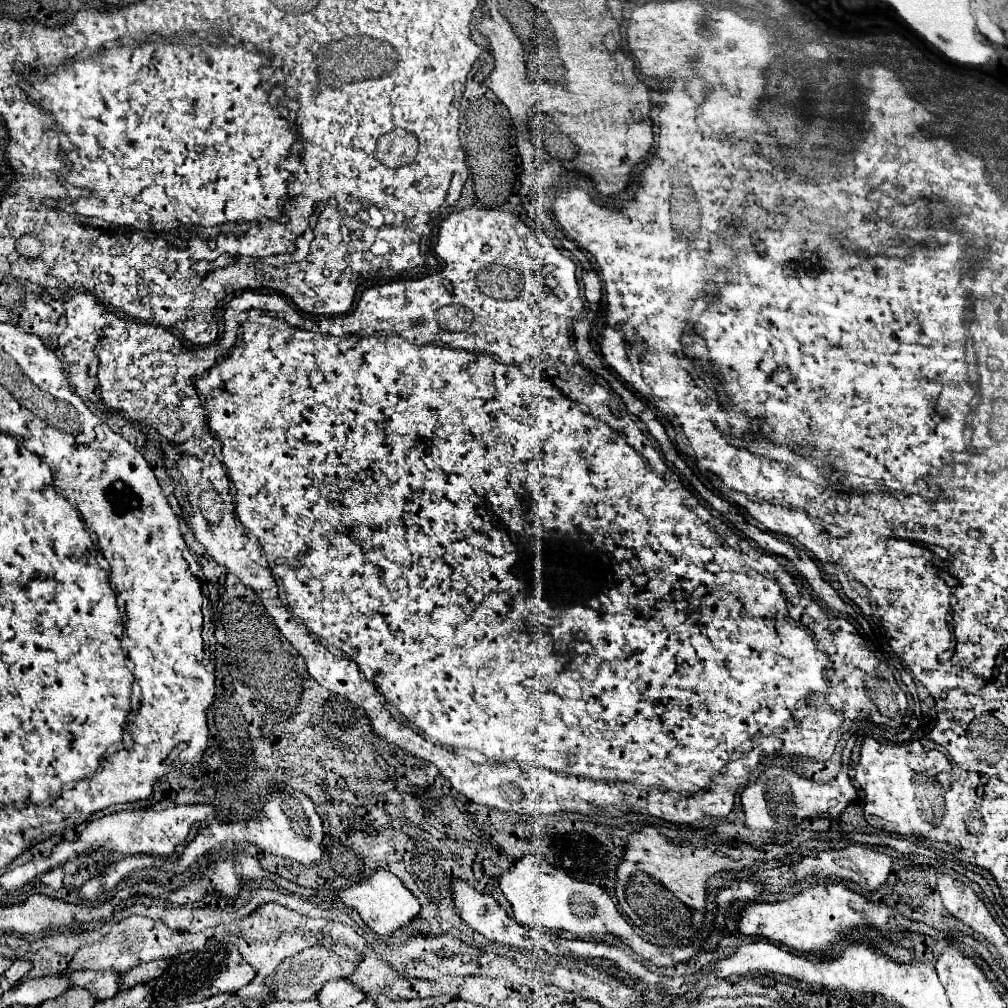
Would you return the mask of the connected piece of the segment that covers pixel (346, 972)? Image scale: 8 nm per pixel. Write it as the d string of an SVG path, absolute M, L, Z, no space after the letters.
M312 946L312 948L298 952L292 958L282 960L276 966L274 974L266 978L266 986L270 988L270 992L274 994L276 1000L304 1002L304 1000L310 1000L318 992L318 988L322 988L326 982L346 978L346 976L350 976L350 972L354 972L354 964L346 962L344 958L336 956L332 950L328 950L324 946Z

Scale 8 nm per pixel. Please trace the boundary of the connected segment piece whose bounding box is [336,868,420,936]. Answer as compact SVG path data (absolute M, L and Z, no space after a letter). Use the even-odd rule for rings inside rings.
M378 868L370 878L356 882L348 890L336 892L336 898L344 900L348 908L354 908L358 916L362 918L362 922L372 932L378 932L380 936L392 936L392 932L408 926L414 920L414 916L420 912L420 902L416 900L416 896L408 892L404 884L392 872L382 870L382 868Z

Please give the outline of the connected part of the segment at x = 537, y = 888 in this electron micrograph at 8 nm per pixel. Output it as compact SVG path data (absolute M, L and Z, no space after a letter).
M524 856L518 860L508 872L500 878L500 888L514 910L514 920L518 924L529 928L538 926L540 930L546 930L546 934L556 935L556 930L572 932L576 936L594 936L598 940L606 940L614 936L624 946L628 946L638 958L644 962L650 962L658 968L668 968L676 964L668 956L668 948L656 948L654 944L642 940L626 922L626 918L618 912L610 896L596 884L590 882L578 882L570 878L568 874L556 870L550 862L546 862L544 856Z

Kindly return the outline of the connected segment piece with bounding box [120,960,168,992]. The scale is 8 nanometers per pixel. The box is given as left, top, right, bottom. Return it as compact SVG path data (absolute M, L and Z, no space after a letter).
M160 960L154 964L142 964L142 966L126 972L126 974L122 974L120 976L120 992L130 990L138 984L148 984L150 980L158 978L166 968L168 968L168 960Z

